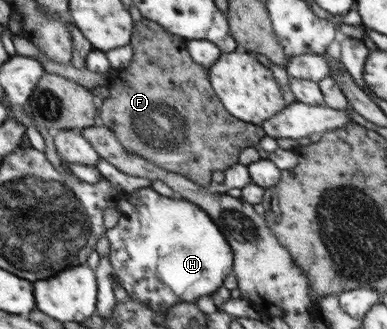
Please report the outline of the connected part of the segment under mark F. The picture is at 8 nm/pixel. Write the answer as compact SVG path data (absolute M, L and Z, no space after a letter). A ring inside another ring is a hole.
M166 32L166 62L160 66L154 62L150 40L133 37L131 46L133 56L130 64L124 69L110 70L110 95L100 105L100 124L112 130L128 153L209 187L213 184L212 173L218 170L225 172L239 162L239 154L243 149L258 147L265 136L264 129L259 124L244 122L226 110L211 86L209 70L189 56L186 40Z

